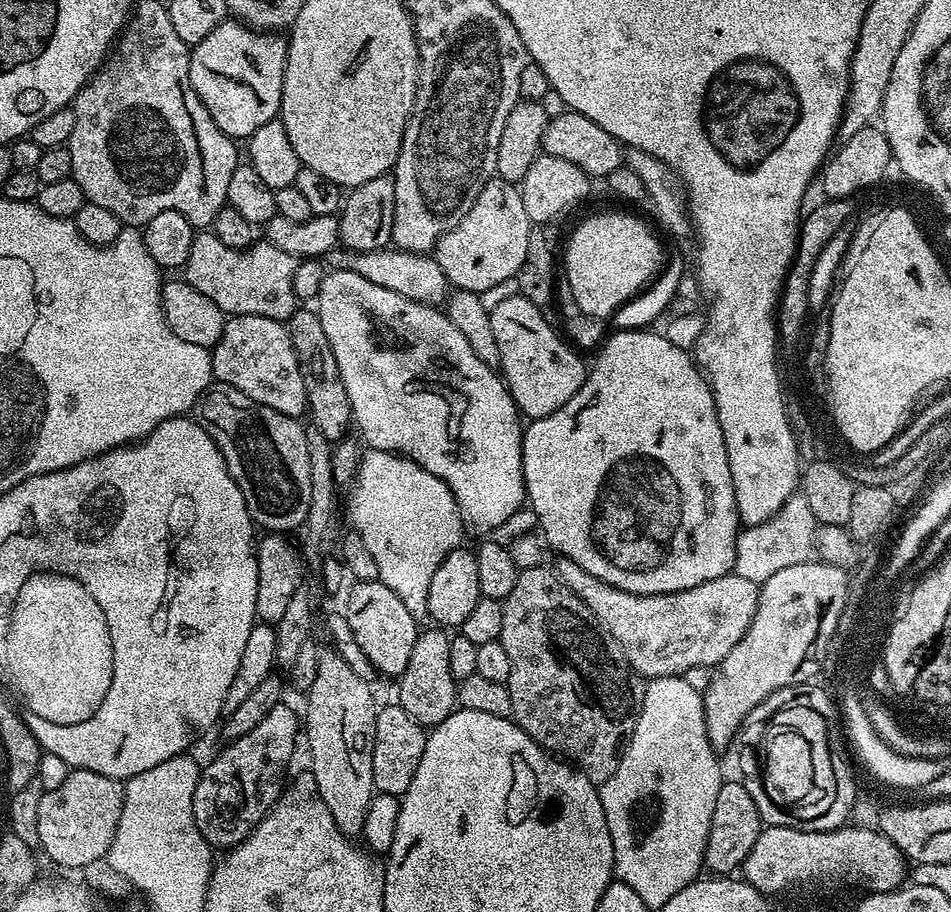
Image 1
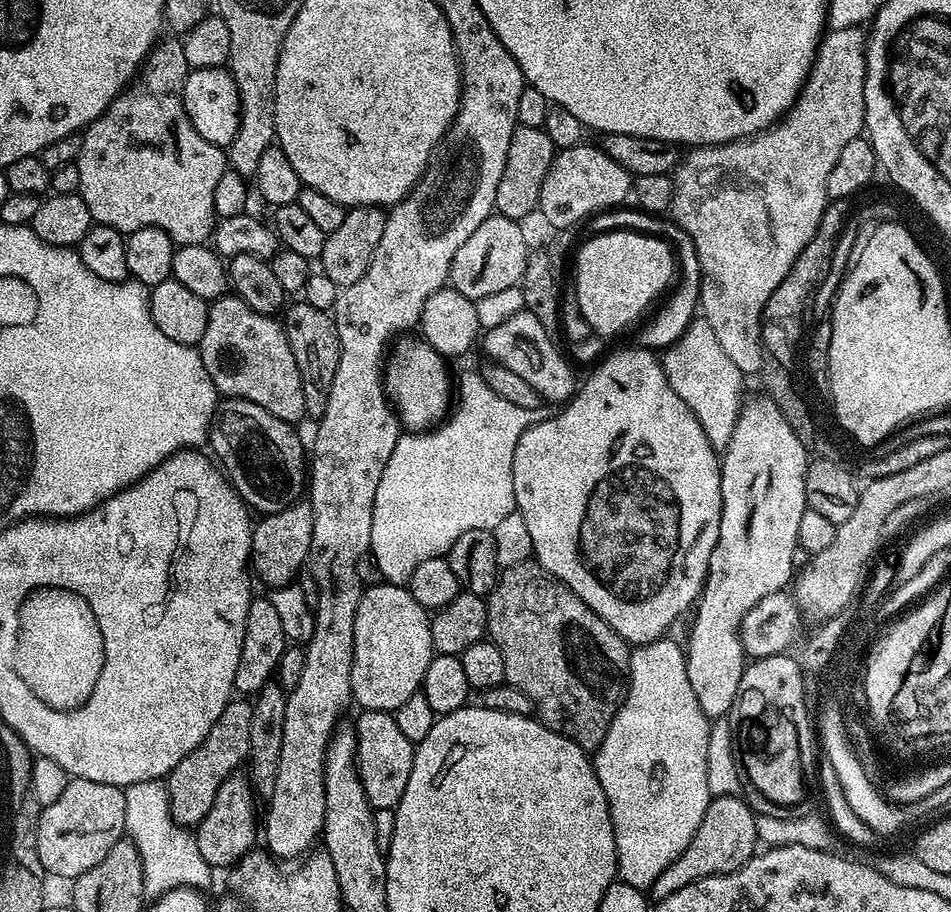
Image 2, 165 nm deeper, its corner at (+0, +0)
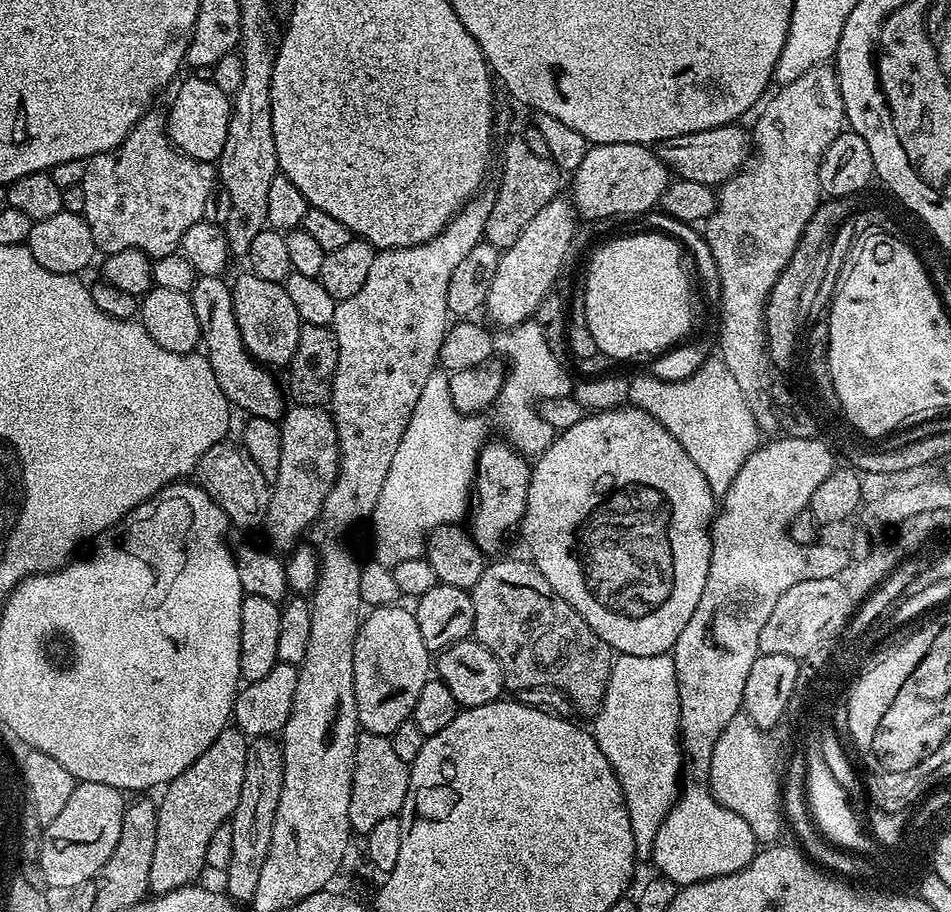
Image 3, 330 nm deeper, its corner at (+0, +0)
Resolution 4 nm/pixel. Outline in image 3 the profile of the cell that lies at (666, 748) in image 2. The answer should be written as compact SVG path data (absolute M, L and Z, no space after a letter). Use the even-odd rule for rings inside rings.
M623 654L615 657L612 673L610 674L610 682L606 686L606 694L599 712L595 713L594 720L596 725L591 725L590 731L596 737L598 746L602 750L602 754L606 754L606 758L610 762L610 766L614 770L614 774L618 778L618 782L622 786L622 794L626 802L626 810L630 814L630 830L634 830L634 846L636 847L636 855L640 858L648 858L652 855L652 847L654 846L654 834L658 834L658 826L662 826L662 822L666 818L668 811L676 804L676 798L680 794L680 786L682 783L682 749L680 747L680 703L678 702L678 682L676 681L676 671L674 670L674 662L671 655L663 656L626 656Z

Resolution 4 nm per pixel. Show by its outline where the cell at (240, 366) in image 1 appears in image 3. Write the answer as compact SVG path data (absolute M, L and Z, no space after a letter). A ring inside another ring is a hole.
M197 275L196 285L192 287L190 295L194 314L198 314L203 351L214 370L214 378L218 378L218 386L222 386L222 394L226 394L229 404L233 409L240 411L241 408L242 411L248 412L249 417L257 416L279 421L286 411L286 403L284 404L286 396L282 391L281 381L279 384L271 376L273 373L246 350L242 334L238 330L238 322L234 318L234 302L229 281L224 276Z

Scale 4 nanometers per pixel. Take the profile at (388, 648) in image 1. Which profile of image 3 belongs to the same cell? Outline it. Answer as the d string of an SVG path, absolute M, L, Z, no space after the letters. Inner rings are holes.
M394 603L371 609L361 619L360 629L354 642L356 718L364 732L373 732L379 736L391 737L392 732L398 730L398 726L402 726L402 722L406 722L411 717L414 702L418 702L418 693L430 679L430 653L426 642L422 642L422 633L418 630L415 611L411 607L400 607L399 603Z

